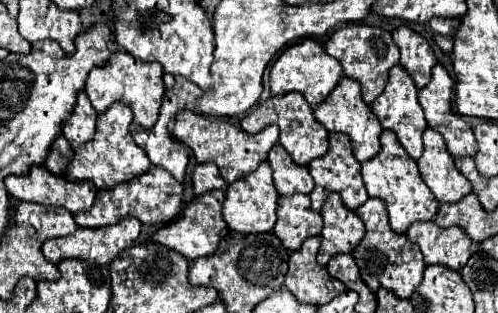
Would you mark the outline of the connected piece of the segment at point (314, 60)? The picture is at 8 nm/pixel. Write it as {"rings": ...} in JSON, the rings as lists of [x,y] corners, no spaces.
{"rings":[[[302,40],[282,52],[282,56],[272,64],[270,68],[270,92],[272,96],[288,94],[288,92],[300,92],[306,102],[316,108],[320,102],[326,100],[326,96],[334,90],[334,86],[342,78],[340,62],[330,58],[324,48],[314,40]]]}

